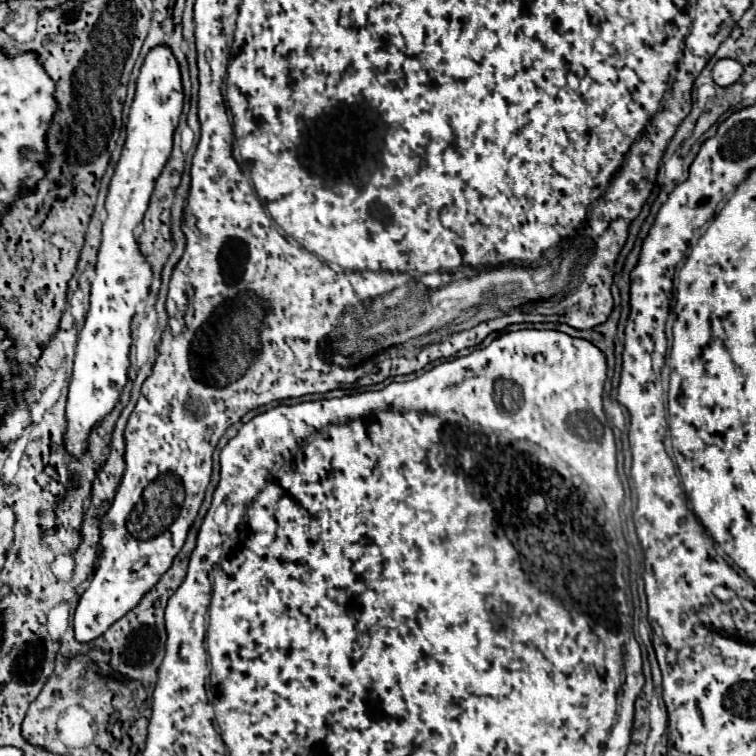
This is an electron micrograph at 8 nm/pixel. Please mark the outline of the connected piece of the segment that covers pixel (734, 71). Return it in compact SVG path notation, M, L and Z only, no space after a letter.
M723 58L713 68L713 80L717 86L731 86L735 84L743 74L743 66L737 60Z

